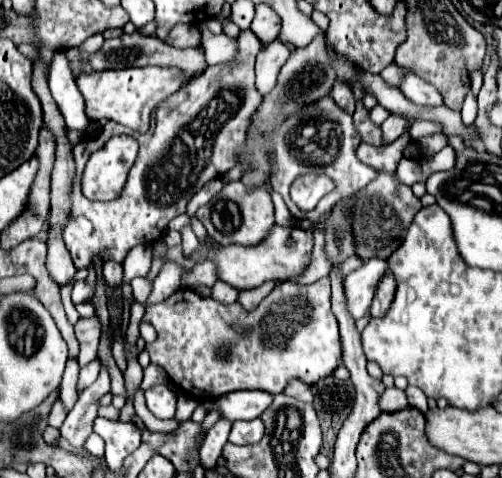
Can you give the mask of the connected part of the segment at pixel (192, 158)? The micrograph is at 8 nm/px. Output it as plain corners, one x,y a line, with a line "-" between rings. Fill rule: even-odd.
251,30
241,32
237,42
239,54
233,62
209,66
201,76
193,78
191,84
185,84
157,106
149,132
139,134
117,122
107,122
101,134
87,136
73,148
75,176
69,192
71,212
61,228
61,238
75,268
87,268
95,256
103,262
123,262
133,246
151,244
153,234
157,240
167,230
167,224
185,212
187,202
195,192
199,192
209,180
229,172
239,162
251,116
259,110
263,96
255,88
253,72
261,42
-
115,134
131,134
137,138
137,160
129,170
119,198
111,202
91,202
81,194
81,172
89,156

